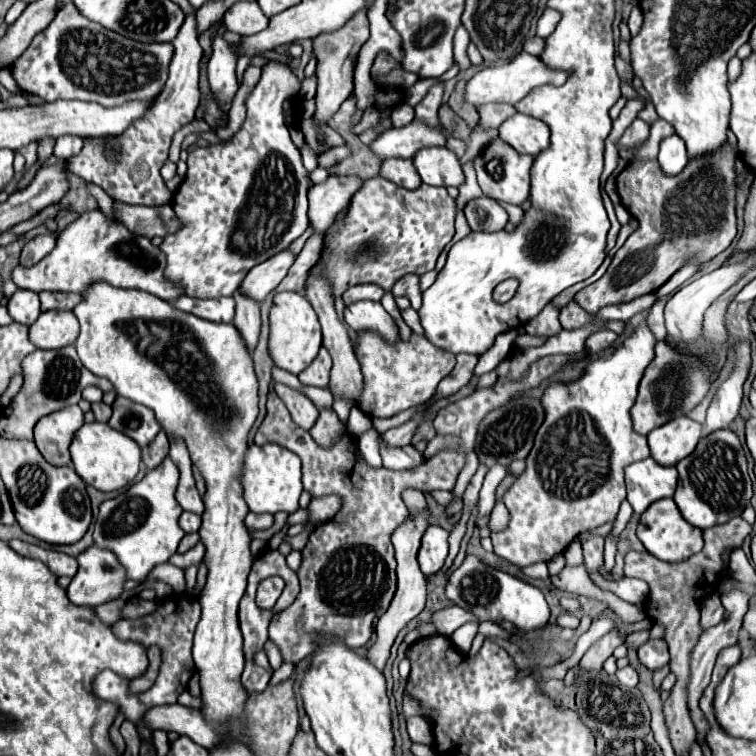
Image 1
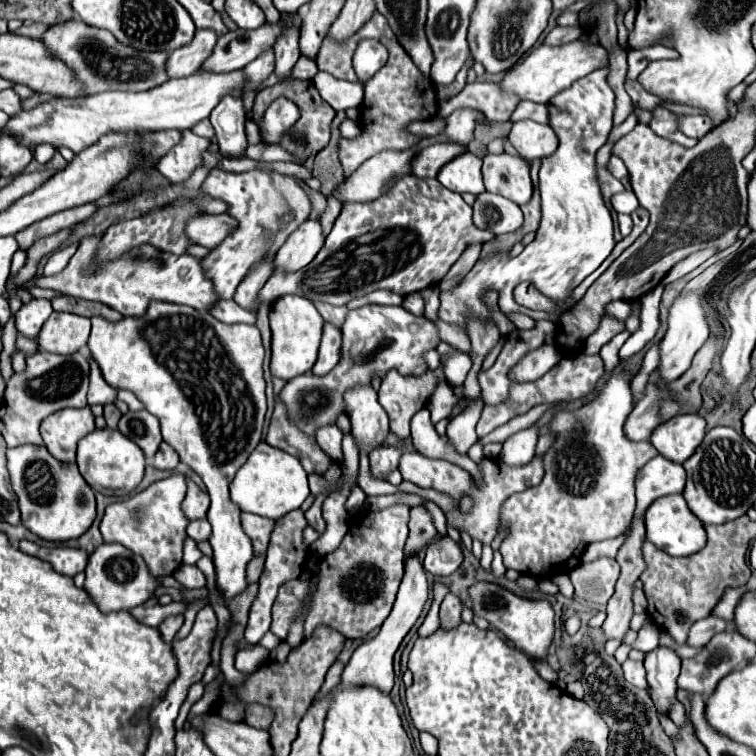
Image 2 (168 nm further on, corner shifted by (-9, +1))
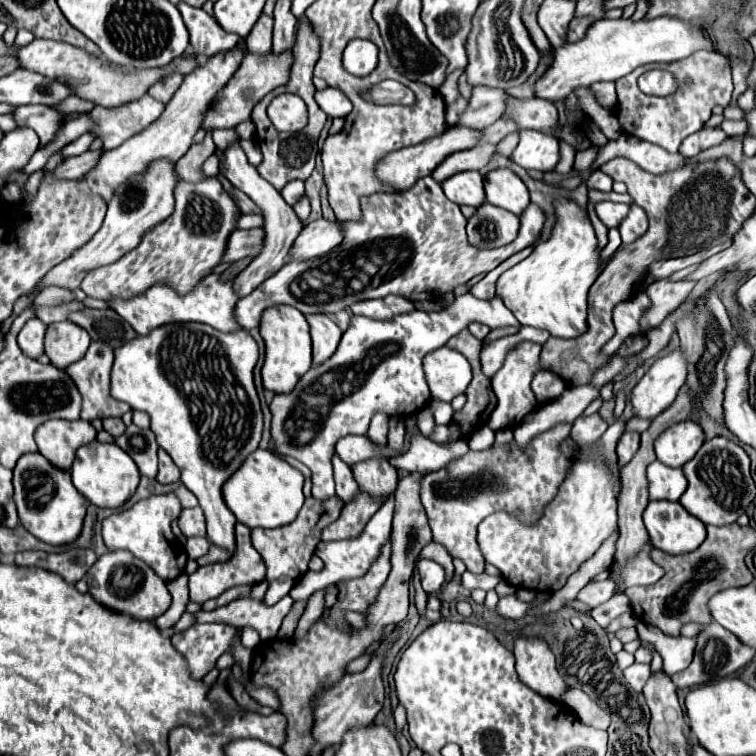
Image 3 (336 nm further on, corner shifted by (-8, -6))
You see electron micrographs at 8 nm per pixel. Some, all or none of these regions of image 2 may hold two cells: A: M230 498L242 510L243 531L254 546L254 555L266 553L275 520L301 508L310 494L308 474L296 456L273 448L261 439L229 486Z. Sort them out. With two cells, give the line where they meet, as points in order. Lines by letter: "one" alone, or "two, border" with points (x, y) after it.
A: two, border (242, 513), (246, 511), (274, 520)

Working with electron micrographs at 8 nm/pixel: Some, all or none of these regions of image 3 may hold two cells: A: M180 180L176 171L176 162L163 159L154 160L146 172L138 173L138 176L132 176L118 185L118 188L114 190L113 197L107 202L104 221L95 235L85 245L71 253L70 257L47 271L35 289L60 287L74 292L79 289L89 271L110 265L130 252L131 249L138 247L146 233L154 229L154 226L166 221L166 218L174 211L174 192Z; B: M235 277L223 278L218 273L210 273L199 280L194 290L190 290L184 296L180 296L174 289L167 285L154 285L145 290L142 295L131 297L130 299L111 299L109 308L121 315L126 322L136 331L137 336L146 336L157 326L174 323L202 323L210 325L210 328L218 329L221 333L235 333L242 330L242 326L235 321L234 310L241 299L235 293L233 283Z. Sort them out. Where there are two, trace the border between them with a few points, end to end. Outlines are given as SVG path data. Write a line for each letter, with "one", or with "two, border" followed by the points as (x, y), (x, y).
A: one
B: one

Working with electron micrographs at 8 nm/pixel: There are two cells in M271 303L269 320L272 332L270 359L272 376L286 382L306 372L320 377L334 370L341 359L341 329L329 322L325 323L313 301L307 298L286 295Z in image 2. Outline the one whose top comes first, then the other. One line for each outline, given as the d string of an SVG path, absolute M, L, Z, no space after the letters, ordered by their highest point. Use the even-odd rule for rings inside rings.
M297 295L281 296L272 301L269 313L271 340L271 374L283 379L292 380L301 374L310 372L317 362L325 320L319 314L312 300Z
M327 322L323 328L323 335L320 343L317 362L310 373L314 376L329 374L341 359L342 333L341 329Z

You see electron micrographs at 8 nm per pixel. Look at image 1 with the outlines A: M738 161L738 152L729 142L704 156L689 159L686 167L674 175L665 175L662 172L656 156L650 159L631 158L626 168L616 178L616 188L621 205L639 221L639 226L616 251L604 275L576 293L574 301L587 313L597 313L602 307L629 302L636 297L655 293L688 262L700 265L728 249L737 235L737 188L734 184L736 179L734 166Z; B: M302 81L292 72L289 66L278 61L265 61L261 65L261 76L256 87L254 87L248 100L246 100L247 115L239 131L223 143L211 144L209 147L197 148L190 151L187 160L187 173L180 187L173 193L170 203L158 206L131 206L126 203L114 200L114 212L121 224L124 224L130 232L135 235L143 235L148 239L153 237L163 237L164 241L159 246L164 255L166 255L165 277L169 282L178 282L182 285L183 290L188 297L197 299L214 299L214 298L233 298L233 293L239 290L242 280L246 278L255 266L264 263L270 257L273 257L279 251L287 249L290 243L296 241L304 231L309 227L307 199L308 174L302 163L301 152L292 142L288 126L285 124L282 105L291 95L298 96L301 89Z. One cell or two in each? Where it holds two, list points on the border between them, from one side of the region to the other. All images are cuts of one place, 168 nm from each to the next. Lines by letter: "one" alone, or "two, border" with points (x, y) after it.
A: one
B: two, border (170, 202), (182, 226), (176, 232), (163, 237)

